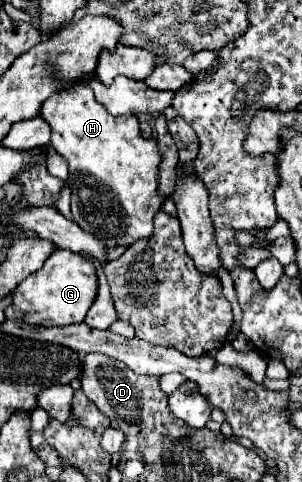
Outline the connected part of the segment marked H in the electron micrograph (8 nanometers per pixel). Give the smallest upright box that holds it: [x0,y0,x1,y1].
[40,74,164,248]

